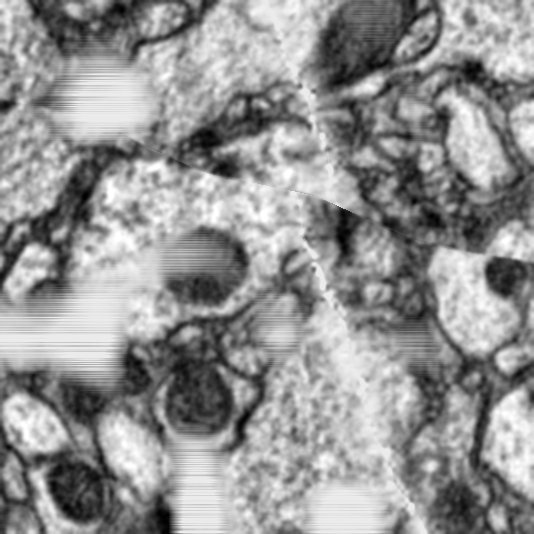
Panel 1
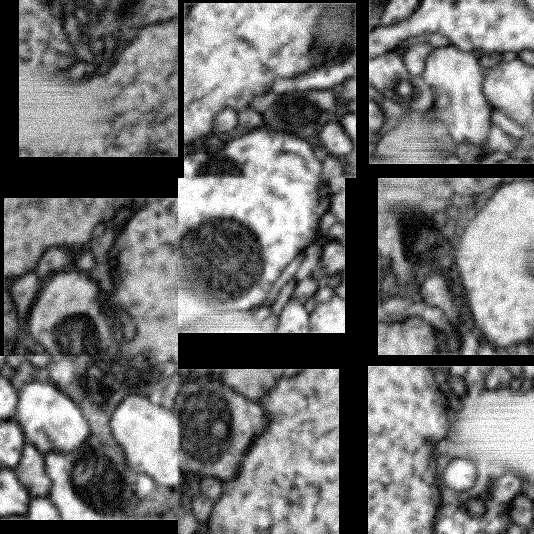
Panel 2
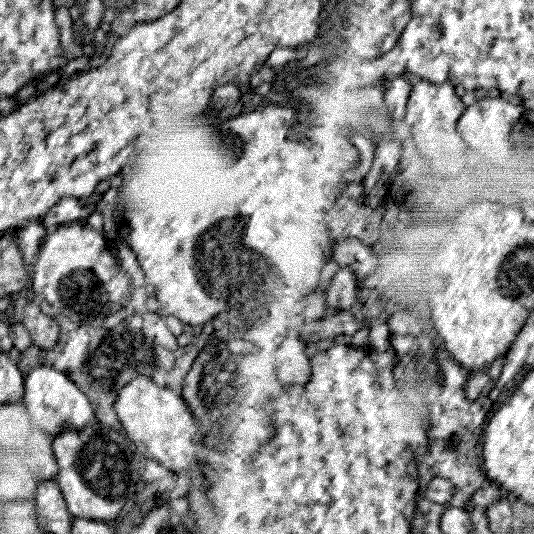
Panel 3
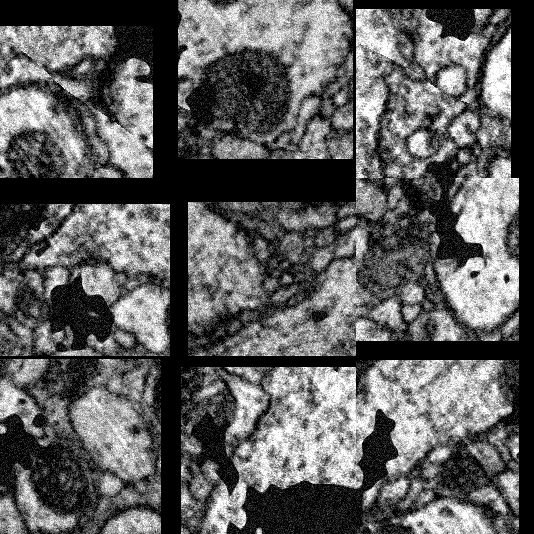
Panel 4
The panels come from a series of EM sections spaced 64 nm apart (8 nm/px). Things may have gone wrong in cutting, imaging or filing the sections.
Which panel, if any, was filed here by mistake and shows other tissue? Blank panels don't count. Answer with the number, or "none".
none

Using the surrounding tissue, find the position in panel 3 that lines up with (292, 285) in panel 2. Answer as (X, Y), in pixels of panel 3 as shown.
(292, 331)

